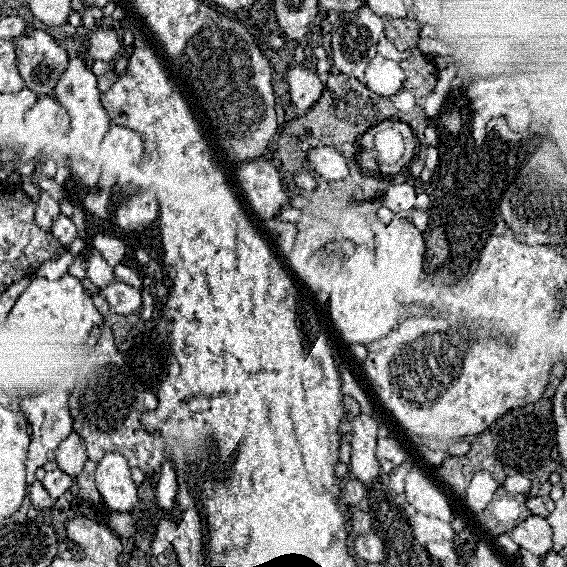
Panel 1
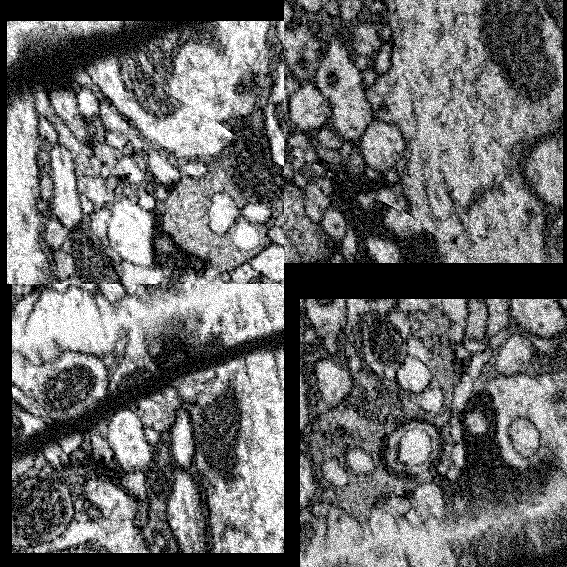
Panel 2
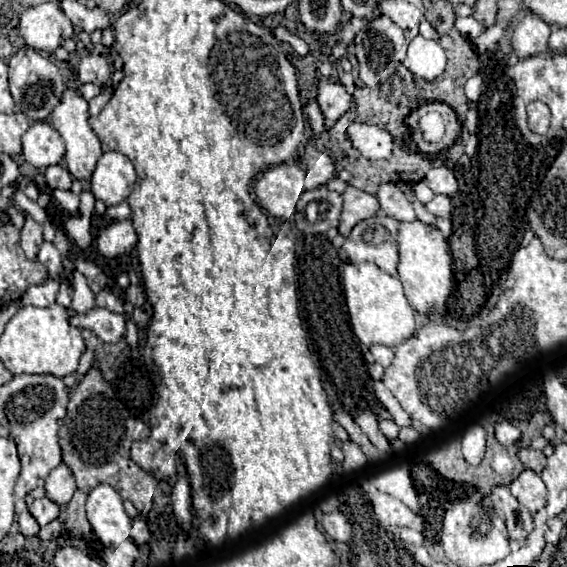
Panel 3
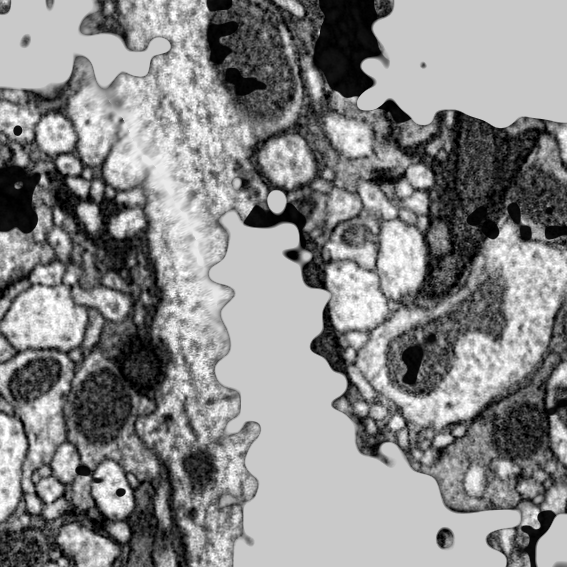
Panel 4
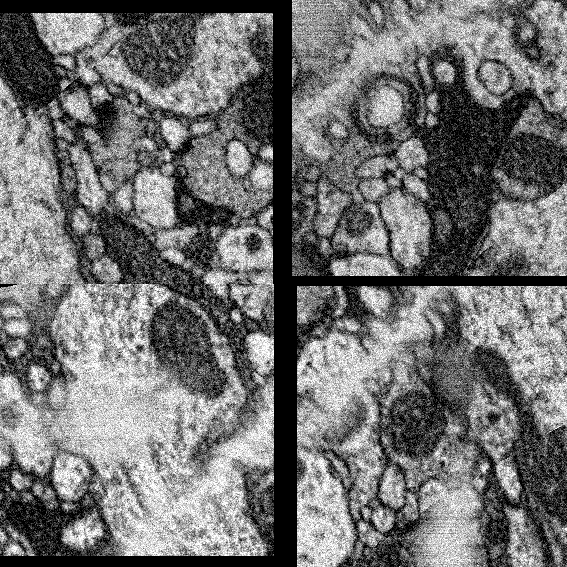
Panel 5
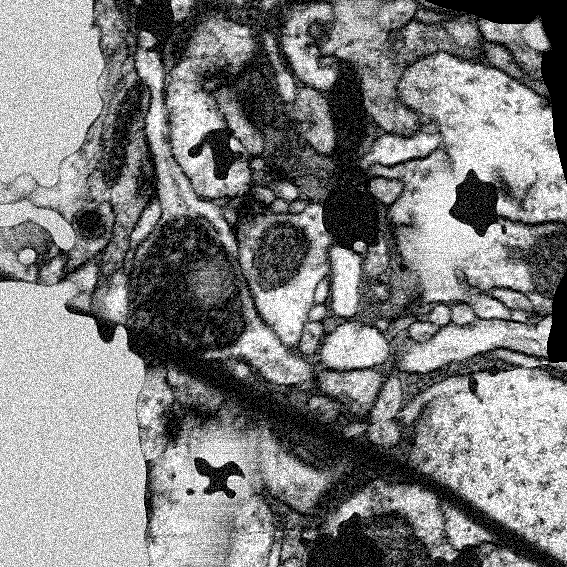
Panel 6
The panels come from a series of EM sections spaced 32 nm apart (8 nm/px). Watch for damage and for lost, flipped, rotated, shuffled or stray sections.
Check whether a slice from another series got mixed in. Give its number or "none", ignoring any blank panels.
6

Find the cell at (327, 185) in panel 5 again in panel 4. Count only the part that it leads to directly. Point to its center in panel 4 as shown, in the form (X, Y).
(343, 206)

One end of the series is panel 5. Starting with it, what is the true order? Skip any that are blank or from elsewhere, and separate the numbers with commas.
5, 2, 1, 3, 4

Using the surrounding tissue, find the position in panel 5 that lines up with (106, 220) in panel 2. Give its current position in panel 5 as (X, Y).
(129, 193)

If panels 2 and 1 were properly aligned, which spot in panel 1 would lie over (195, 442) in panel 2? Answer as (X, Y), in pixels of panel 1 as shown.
(179, 480)

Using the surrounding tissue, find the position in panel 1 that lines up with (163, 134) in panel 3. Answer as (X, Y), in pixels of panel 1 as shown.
(173, 105)

